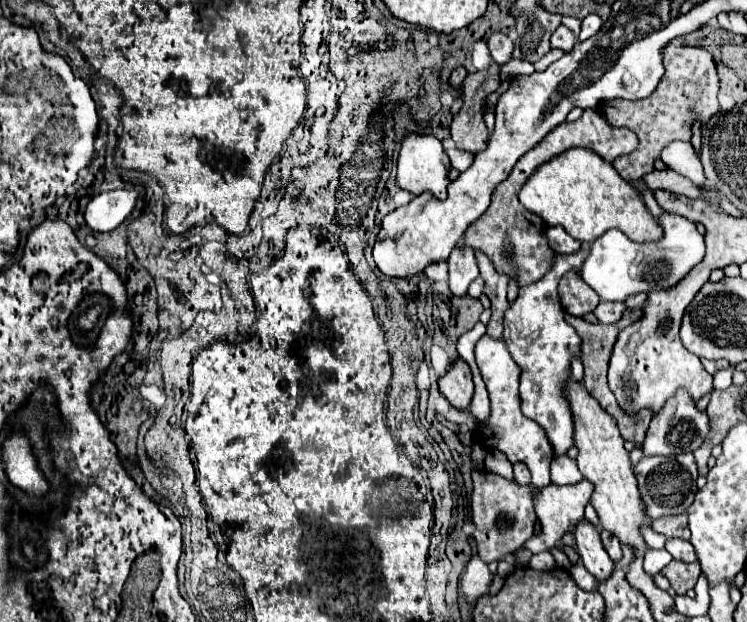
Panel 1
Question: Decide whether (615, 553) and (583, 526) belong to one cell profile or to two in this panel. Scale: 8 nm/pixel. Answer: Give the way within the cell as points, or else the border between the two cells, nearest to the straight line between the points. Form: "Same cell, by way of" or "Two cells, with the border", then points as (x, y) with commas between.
Two cells, with the border (601, 530), (600, 535), (602, 538), (602, 545), (605, 547), (605, 550), (607, 551), (609, 558), (611, 558), (611, 560), (613, 560), (614, 563)

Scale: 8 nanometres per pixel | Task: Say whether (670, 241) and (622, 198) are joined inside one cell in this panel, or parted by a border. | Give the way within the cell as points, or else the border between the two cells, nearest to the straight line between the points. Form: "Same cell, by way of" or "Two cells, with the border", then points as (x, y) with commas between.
Two cells, with the border (589, 244), (593, 243), (599, 236), (602, 236), (610, 229), (621, 230), (633, 242), (657, 241), (663, 235), (663, 231), (657, 224), (656, 219)

